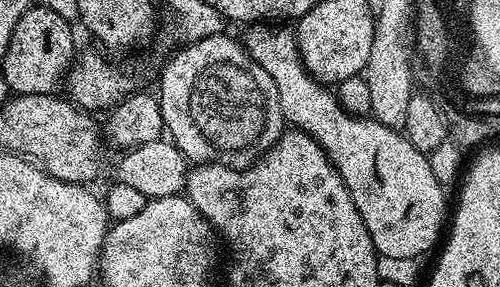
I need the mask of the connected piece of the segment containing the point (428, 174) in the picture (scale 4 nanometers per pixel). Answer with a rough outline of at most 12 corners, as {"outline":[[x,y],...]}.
{"outline":[[291,28],[242,46],[283,120],[332,160],[377,254],[410,260],[446,229],[446,189],[403,132],[349,115]]}

